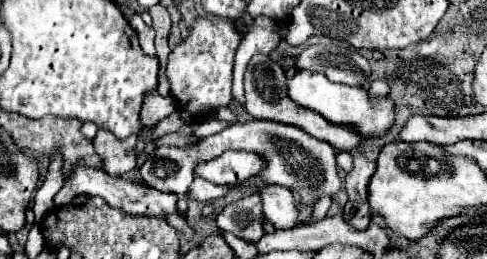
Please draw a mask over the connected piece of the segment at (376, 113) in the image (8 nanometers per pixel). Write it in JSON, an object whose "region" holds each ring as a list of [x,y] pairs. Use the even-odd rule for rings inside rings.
{"region":[[[300,70],[294,78],[288,80],[288,96],[296,100],[296,104],[322,114],[332,124],[350,126],[364,140],[384,136],[392,128],[396,118],[394,102],[388,96],[370,96],[370,92],[364,86],[334,84],[324,74],[316,74],[310,70]]]}

